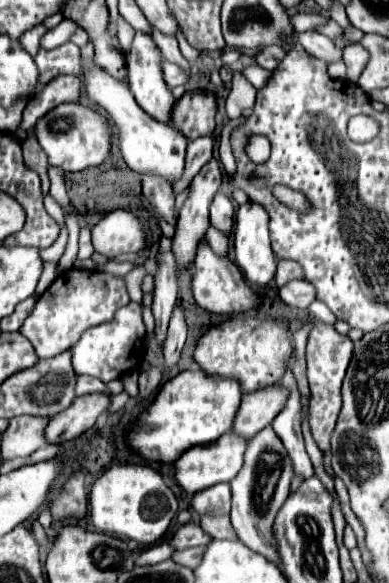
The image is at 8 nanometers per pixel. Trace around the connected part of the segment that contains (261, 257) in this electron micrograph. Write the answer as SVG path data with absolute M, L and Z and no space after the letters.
M253 202L239 206L239 210L235 214L233 248L235 248L235 264L239 266L239 270L243 272L243 278L249 284L265 286L267 282L271 282L273 264L277 262L277 258L275 258L275 254L271 250L271 242L269 242L269 216L267 216L265 208L261 208L259 204L253 204Z

